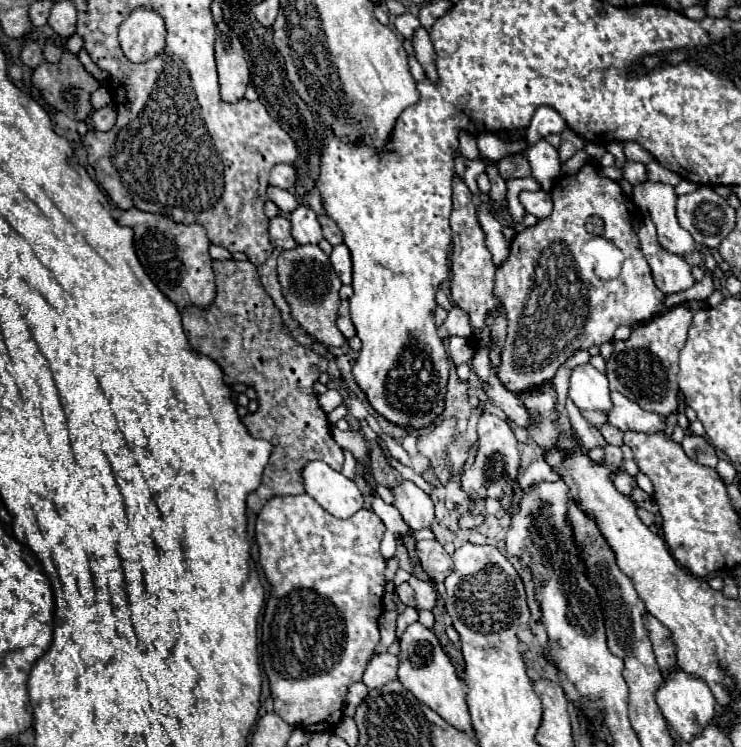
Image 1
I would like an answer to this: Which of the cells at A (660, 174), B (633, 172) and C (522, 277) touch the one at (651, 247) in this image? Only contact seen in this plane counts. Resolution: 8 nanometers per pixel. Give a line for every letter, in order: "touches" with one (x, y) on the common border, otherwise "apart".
A: apart
B: apart
C: touches (646, 260)

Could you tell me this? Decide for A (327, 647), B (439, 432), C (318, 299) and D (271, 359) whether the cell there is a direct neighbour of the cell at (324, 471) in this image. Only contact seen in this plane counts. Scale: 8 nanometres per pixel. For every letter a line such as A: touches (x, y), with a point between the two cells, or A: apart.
A: touches (329, 512)
B: apart
C: apart
D: touches (315, 460)

